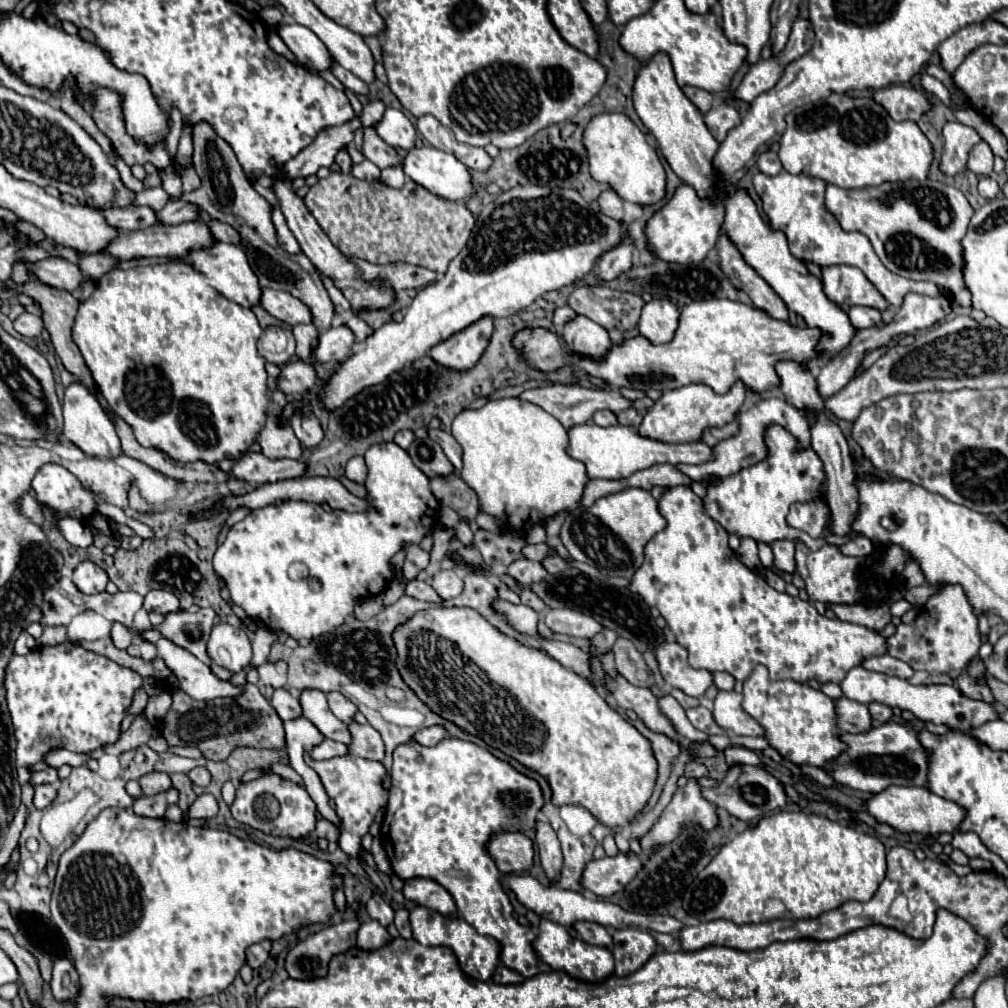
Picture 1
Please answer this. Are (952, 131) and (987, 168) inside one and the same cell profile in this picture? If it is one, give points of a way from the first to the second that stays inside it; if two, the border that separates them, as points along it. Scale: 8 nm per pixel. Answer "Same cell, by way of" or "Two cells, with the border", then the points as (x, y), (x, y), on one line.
Two cells, with the border (966, 169), (966, 165), (969, 159), (969, 152), (971, 151), (971, 148), (973, 148), (975, 144), (978, 144), (982, 141)

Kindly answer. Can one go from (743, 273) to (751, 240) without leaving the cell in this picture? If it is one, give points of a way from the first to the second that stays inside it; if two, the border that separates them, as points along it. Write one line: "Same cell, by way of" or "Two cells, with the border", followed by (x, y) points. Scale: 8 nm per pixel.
Two cells, with the border (722, 233), (725, 233), (731, 239), (731, 242), (735, 243), (745, 262), (785, 302), (788, 311)

